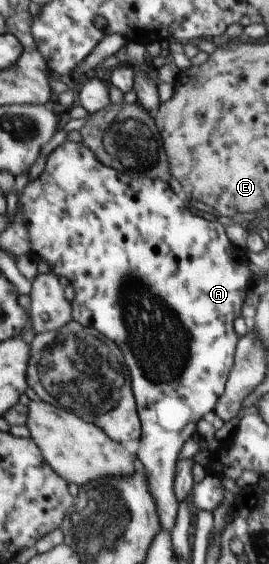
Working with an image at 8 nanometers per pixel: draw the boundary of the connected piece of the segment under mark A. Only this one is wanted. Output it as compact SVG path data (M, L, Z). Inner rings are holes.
M64 140L46 156L42 173L32 182L22 188L17 199L17 209L22 212L25 219L26 229L30 240L31 258L35 261L46 261L49 271L55 276L62 275L70 285L70 292L73 296L73 318L81 326L93 327L101 335L110 340L122 352L123 360L129 371L130 385L135 398L135 406L138 410L139 420L142 422L142 435L138 439L138 449L135 456L141 463L140 469L147 478L147 487L155 500L158 510L159 529L169 531L174 527L177 507L180 501L173 492L175 485L177 458L180 451L194 434L197 433L197 424L200 419L208 418L219 399L223 395L228 372L232 367L232 353L236 335L232 331L232 317L238 317L240 305L244 301L248 283L252 281L252 273L248 266L248 257L242 248L234 247L218 219L208 221L198 215L192 215L184 203L170 191L167 182L147 178L144 175L133 175L127 172L120 172L114 168L102 165L82 142L70 142Z

